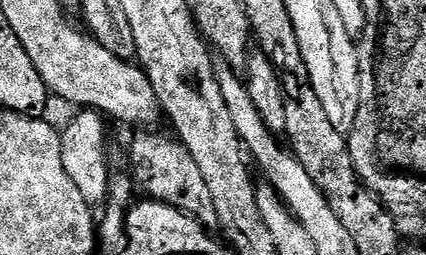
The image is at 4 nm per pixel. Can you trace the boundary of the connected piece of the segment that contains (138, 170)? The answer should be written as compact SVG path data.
M141 130L131 142L129 160L134 183L143 186L150 199L180 208L187 215L192 215L204 229L215 230L219 227L217 210L206 185L203 169L198 157L189 154L182 143L172 135L165 135L155 130Z

